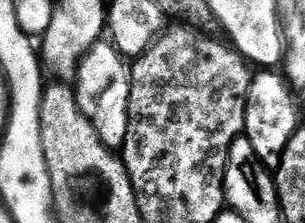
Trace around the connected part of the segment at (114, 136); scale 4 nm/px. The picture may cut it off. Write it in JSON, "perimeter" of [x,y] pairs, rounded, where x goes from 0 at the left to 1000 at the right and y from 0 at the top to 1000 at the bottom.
{"perimeter":[[[315,188],[295,202],[279,247],[256,274],[262,278],[259,381],[243,381],[239,408],[259,489],[279,511],[279,529],[292,529],[292,547],[318,583],[338,650],[348,664],[384,673],[400,659],[413,574],[430,327],[420,274],[407,265],[374,193],[338,193]]]}

